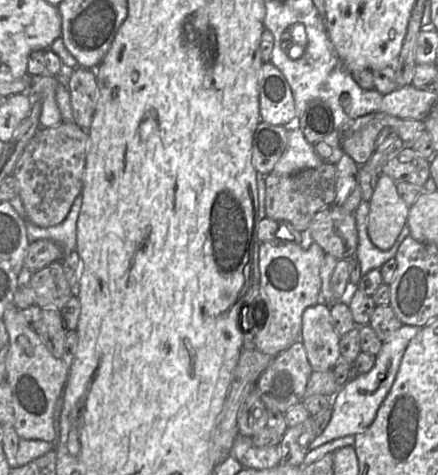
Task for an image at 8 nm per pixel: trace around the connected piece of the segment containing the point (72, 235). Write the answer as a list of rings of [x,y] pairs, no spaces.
[[[78,195],[67,217],[60,224],[51,227],[39,227],[29,220],[25,220],[29,243],[41,239],[55,242],[62,250],[63,257],[76,250],[77,220],[82,206],[82,196]]]

